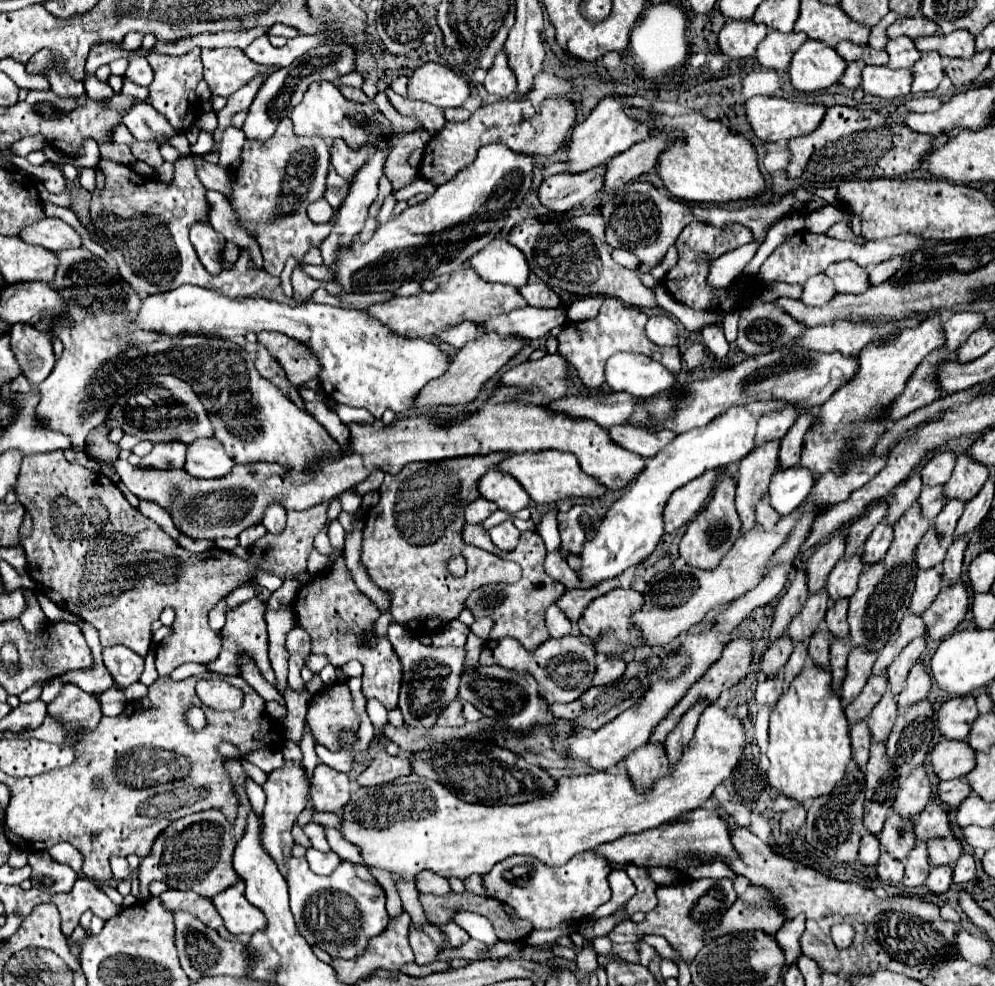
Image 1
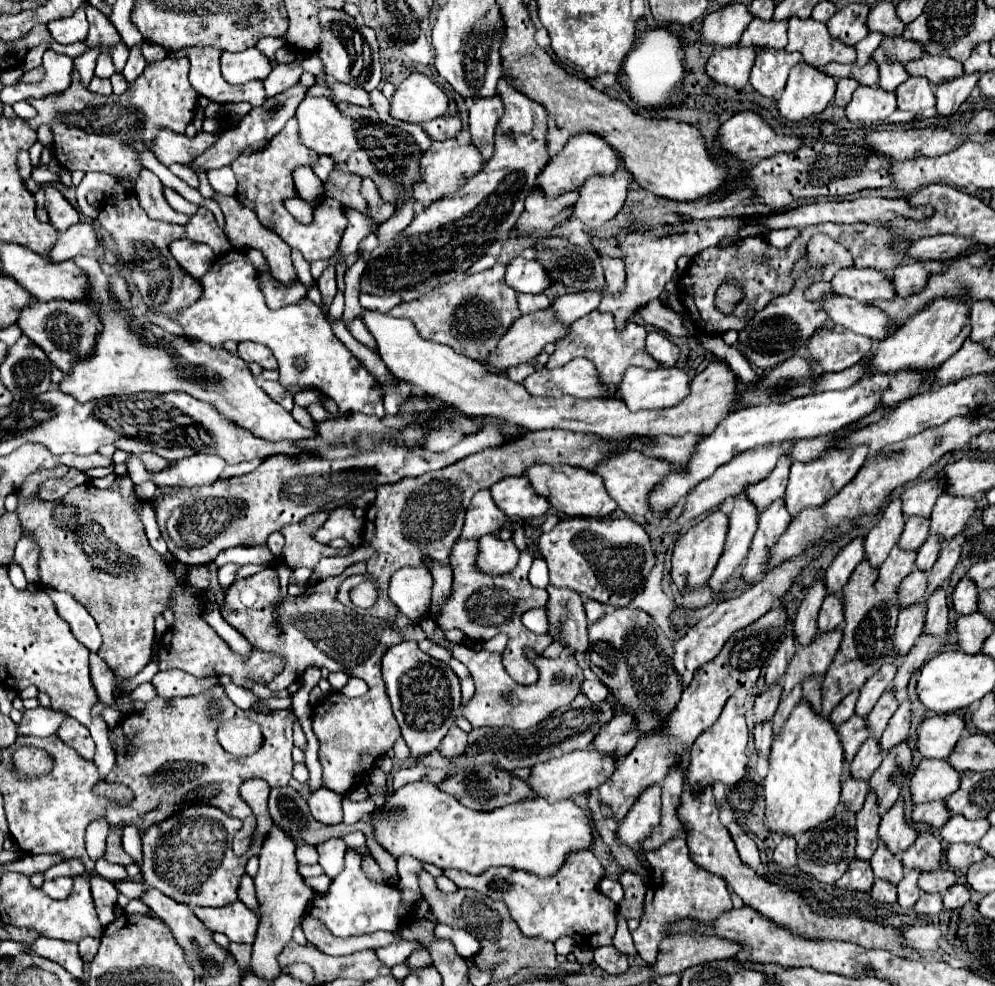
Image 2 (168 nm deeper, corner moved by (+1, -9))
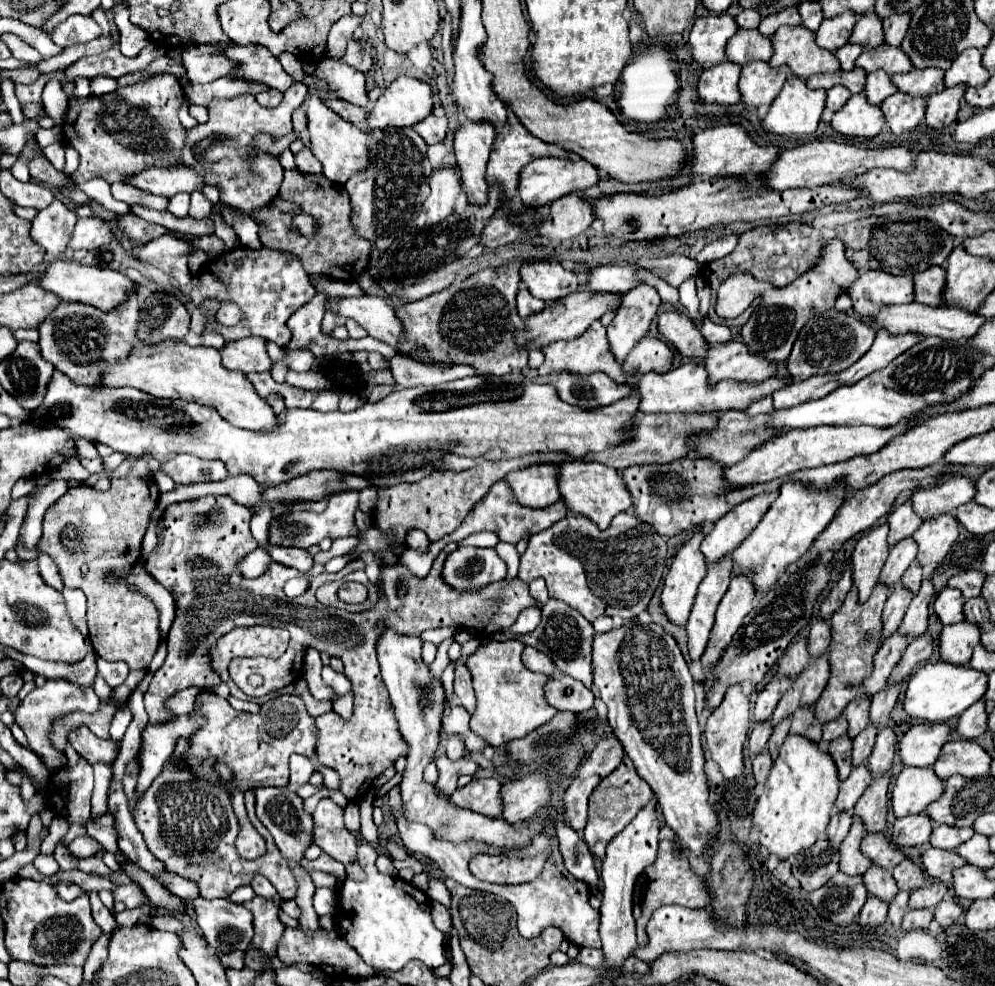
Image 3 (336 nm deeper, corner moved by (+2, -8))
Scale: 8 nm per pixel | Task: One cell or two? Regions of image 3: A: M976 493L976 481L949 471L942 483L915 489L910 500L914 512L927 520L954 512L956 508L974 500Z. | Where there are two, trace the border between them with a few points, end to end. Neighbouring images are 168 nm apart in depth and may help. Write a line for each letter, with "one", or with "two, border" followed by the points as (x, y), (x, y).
A: one

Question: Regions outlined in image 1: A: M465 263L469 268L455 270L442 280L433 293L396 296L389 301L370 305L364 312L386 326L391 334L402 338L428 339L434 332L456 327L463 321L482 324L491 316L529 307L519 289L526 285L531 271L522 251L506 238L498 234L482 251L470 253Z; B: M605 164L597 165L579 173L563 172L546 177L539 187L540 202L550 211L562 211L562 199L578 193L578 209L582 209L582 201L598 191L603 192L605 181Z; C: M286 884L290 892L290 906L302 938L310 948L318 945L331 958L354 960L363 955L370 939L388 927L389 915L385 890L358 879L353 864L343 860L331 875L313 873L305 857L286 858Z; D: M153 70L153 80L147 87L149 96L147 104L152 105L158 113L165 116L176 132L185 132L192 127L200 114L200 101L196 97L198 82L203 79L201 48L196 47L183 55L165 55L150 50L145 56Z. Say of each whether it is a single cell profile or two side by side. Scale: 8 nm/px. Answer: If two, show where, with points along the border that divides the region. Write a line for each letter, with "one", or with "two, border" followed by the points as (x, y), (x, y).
A: two, border (469, 268), (475, 270), (485, 280), (494, 283), (507, 283), (518, 290)
B: one
C: one
D: one

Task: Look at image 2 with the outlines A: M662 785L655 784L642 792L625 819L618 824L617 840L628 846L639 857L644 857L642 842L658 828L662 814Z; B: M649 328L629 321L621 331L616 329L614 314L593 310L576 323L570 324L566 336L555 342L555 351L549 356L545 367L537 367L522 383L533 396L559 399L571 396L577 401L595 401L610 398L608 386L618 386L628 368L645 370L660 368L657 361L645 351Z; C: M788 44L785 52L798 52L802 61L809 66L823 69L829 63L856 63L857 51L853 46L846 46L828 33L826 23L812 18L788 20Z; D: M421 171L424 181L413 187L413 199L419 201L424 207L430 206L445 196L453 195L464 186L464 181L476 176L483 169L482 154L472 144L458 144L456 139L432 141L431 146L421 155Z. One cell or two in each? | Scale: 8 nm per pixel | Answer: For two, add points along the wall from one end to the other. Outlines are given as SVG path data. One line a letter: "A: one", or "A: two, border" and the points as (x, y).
A: one
B: two, border (545, 367), (557, 367), (575, 357), (582, 356), (596, 367), (600, 379), (607, 386)
C: one
D: one

